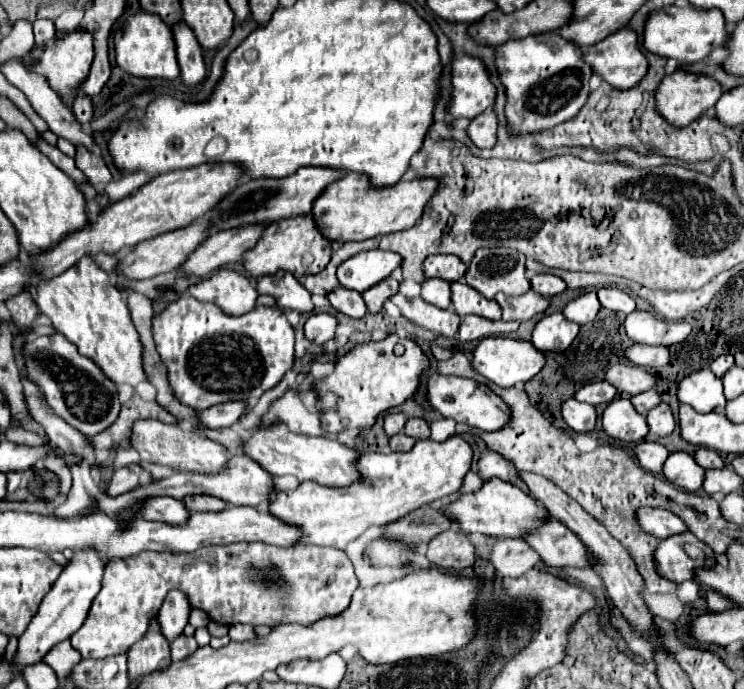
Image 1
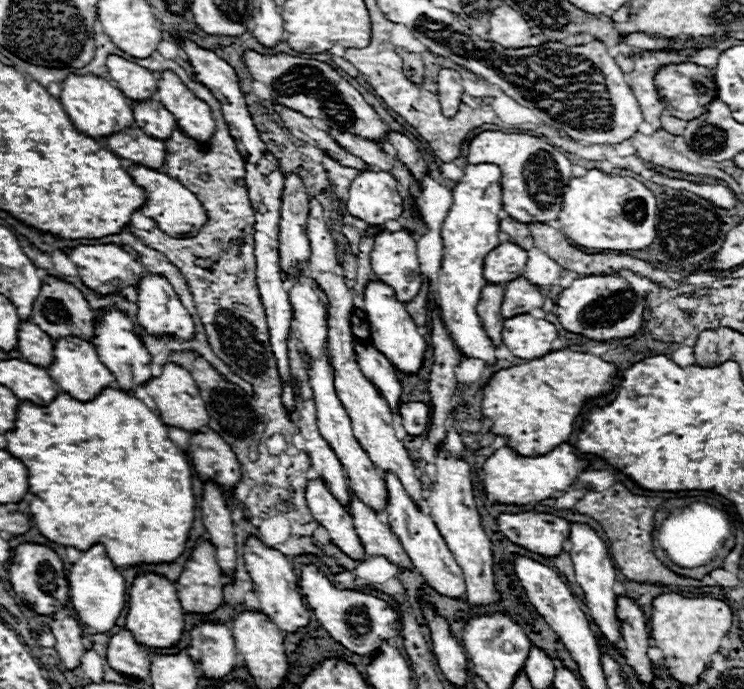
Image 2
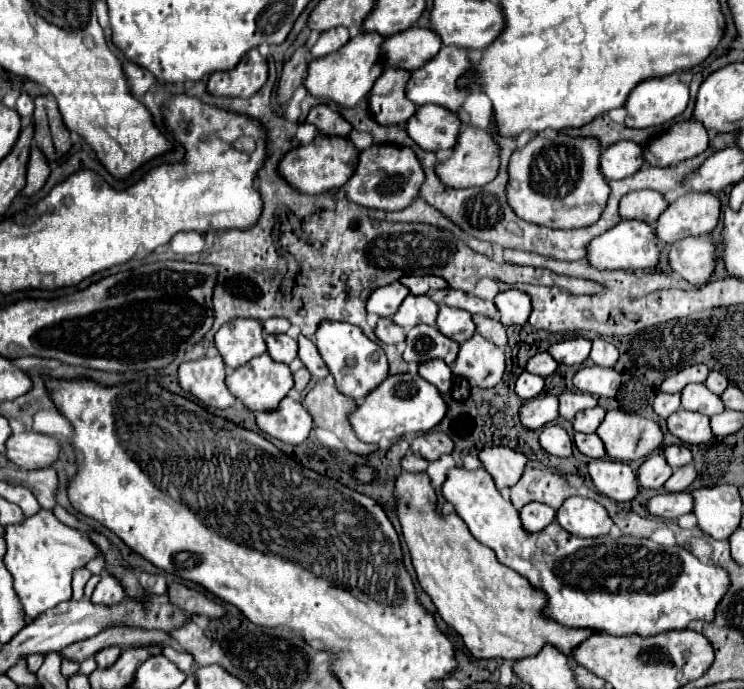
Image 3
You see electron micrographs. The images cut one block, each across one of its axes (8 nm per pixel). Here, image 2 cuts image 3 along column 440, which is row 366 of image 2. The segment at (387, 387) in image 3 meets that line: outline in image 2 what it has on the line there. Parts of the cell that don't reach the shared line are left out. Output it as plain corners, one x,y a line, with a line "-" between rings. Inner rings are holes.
370,280
364,290
364,312
370,322
372,344
404,374
416,374
422,366
422,356
426,352
426,340
418,332
412,316
406,312
404,304
398,302
394,290
382,280

